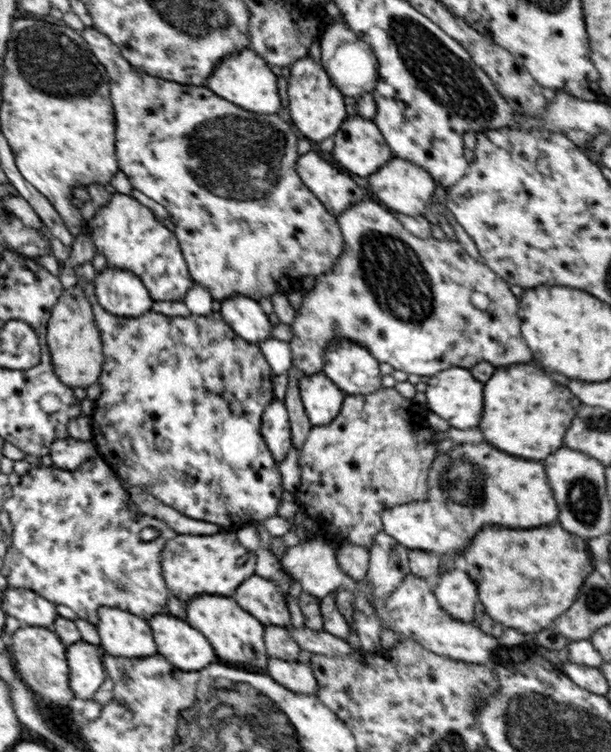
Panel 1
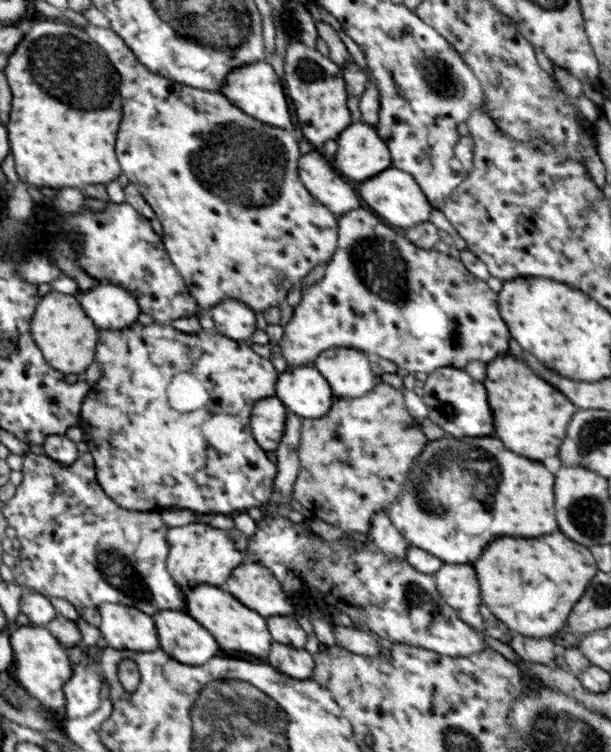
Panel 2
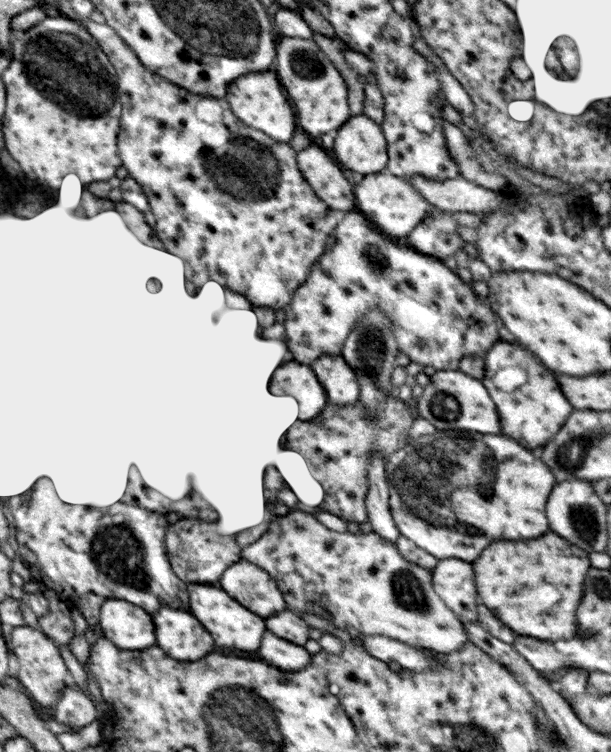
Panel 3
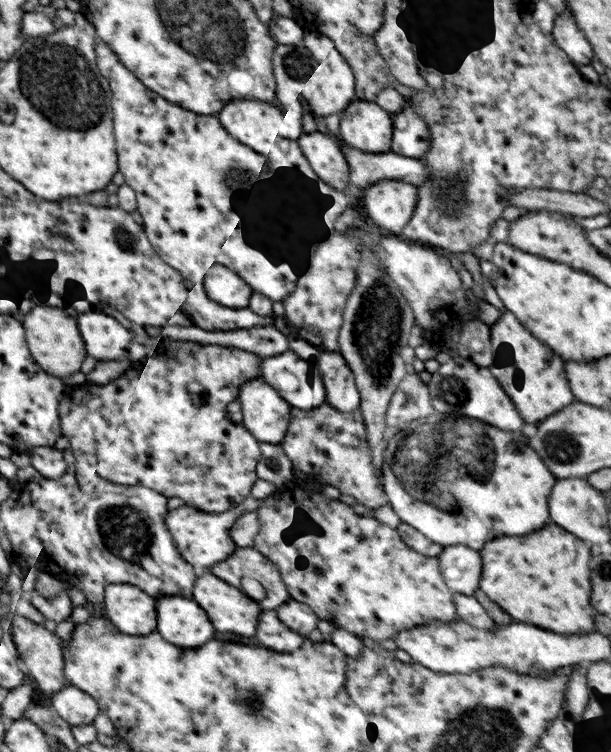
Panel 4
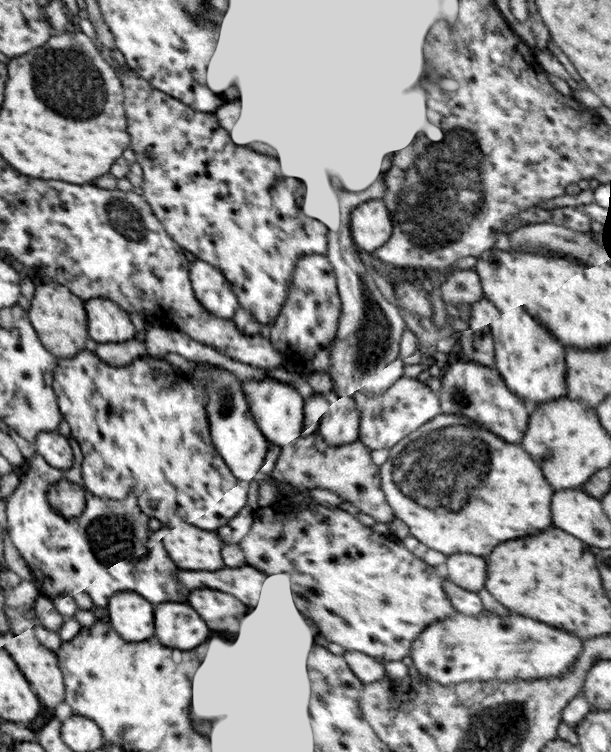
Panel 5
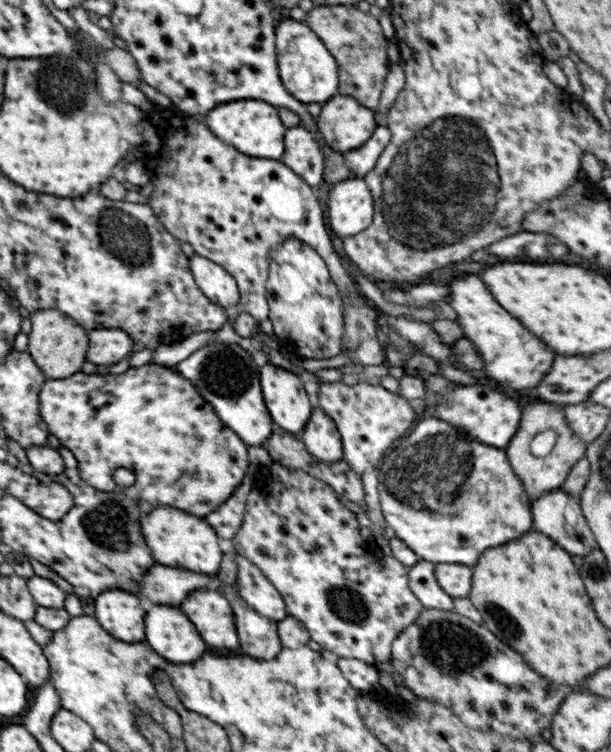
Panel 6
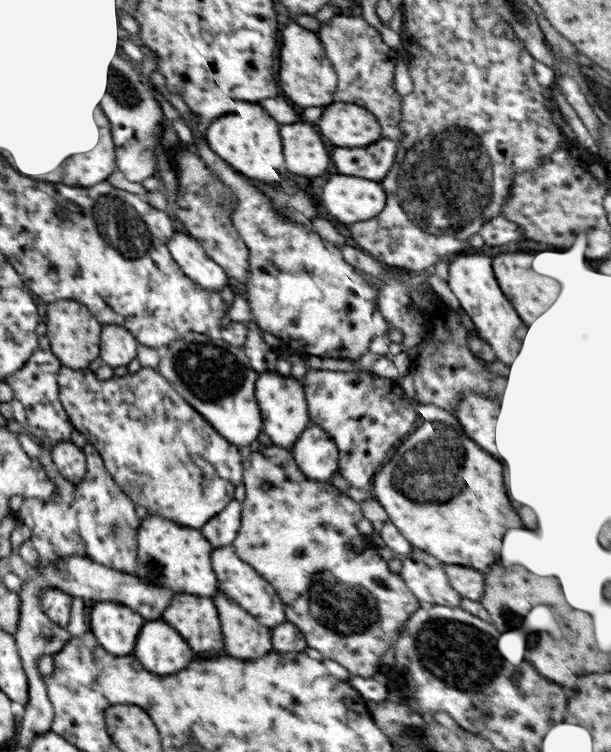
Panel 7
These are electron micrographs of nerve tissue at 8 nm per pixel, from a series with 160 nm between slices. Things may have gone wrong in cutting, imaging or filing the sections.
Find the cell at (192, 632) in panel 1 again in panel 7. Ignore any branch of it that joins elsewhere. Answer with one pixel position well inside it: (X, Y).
(162, 651)

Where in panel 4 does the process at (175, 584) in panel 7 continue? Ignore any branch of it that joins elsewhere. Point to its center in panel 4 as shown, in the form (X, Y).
(204, 539)

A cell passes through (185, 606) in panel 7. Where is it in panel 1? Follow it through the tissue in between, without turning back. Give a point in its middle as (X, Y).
(235, 634)

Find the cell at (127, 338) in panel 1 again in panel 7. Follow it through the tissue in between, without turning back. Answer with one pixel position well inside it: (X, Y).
(160, 453)

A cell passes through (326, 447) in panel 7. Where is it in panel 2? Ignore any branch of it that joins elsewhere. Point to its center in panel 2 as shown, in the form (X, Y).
(348, 371)

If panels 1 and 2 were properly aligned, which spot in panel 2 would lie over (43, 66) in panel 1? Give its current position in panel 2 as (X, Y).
(60, 71)

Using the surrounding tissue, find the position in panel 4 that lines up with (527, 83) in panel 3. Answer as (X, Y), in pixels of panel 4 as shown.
(533, 72)

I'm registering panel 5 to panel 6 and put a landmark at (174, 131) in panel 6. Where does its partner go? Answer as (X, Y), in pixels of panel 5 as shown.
(176, 129)

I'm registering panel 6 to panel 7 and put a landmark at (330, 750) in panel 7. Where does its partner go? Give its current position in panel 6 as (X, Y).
(332, 745)

